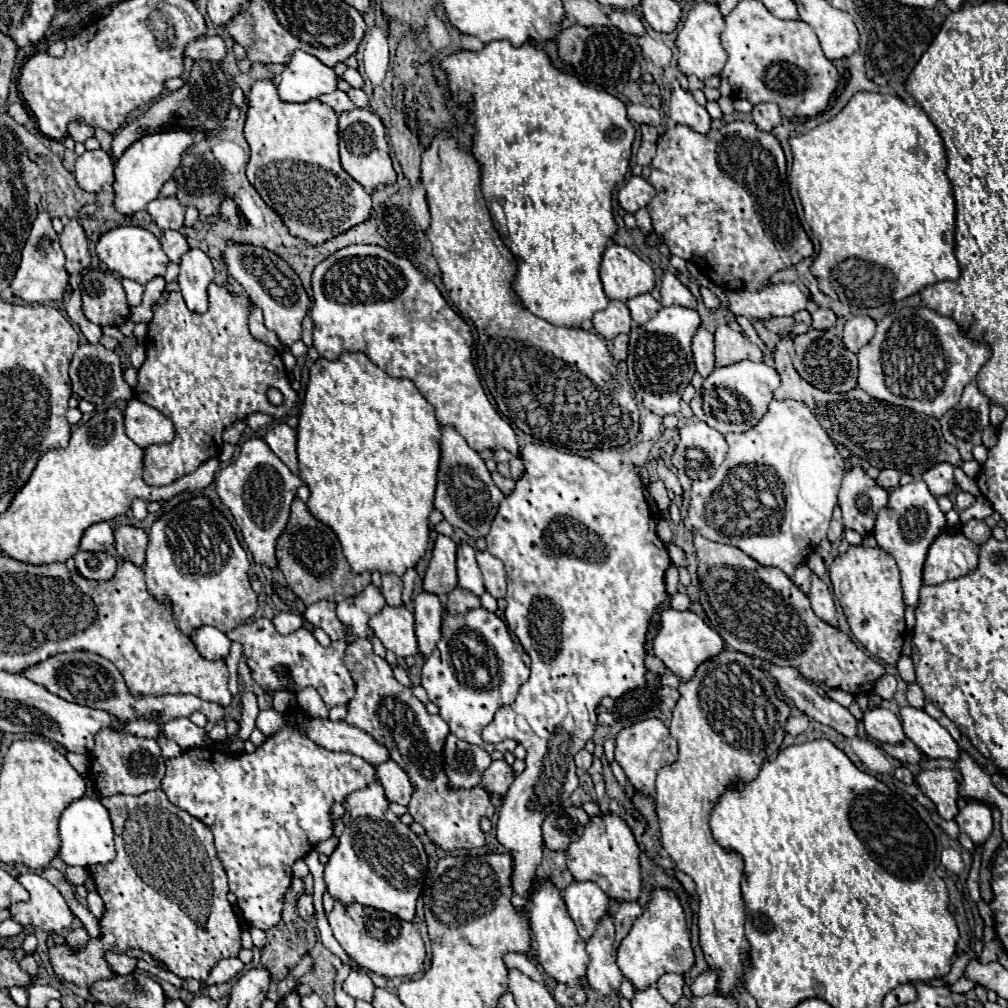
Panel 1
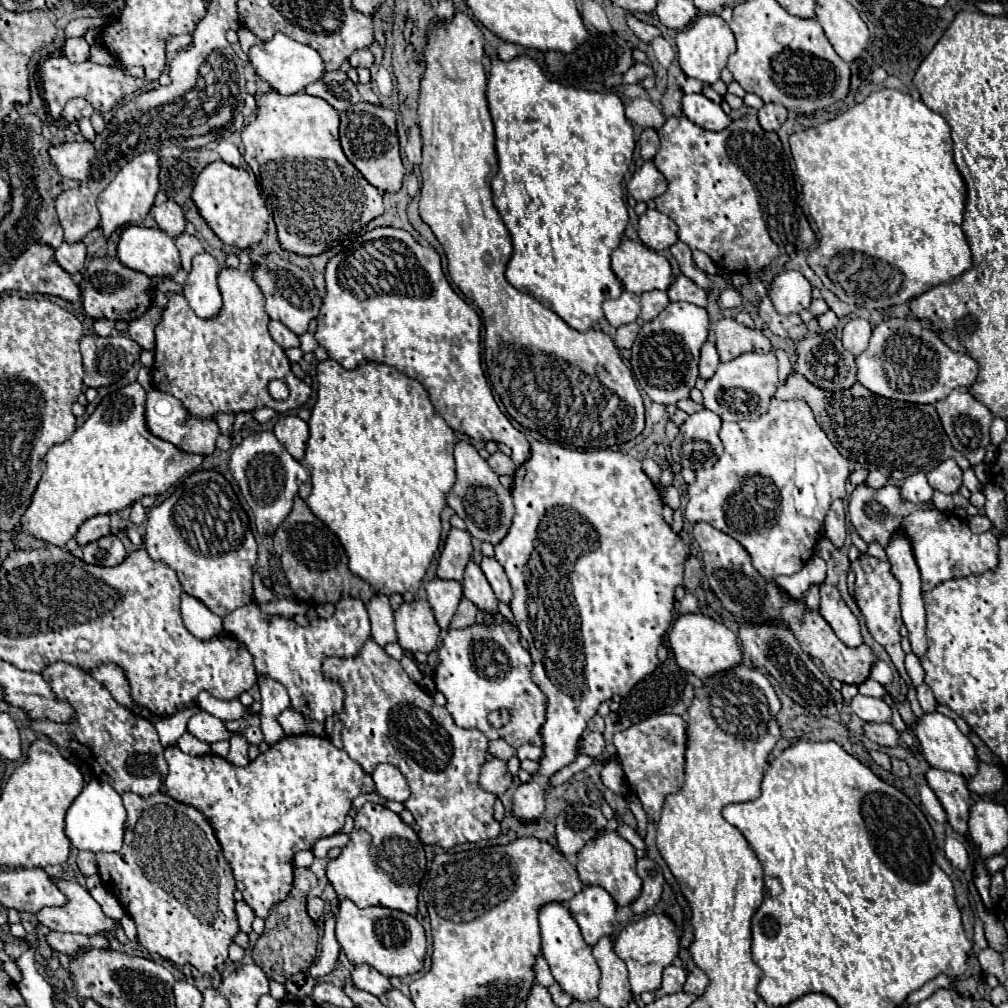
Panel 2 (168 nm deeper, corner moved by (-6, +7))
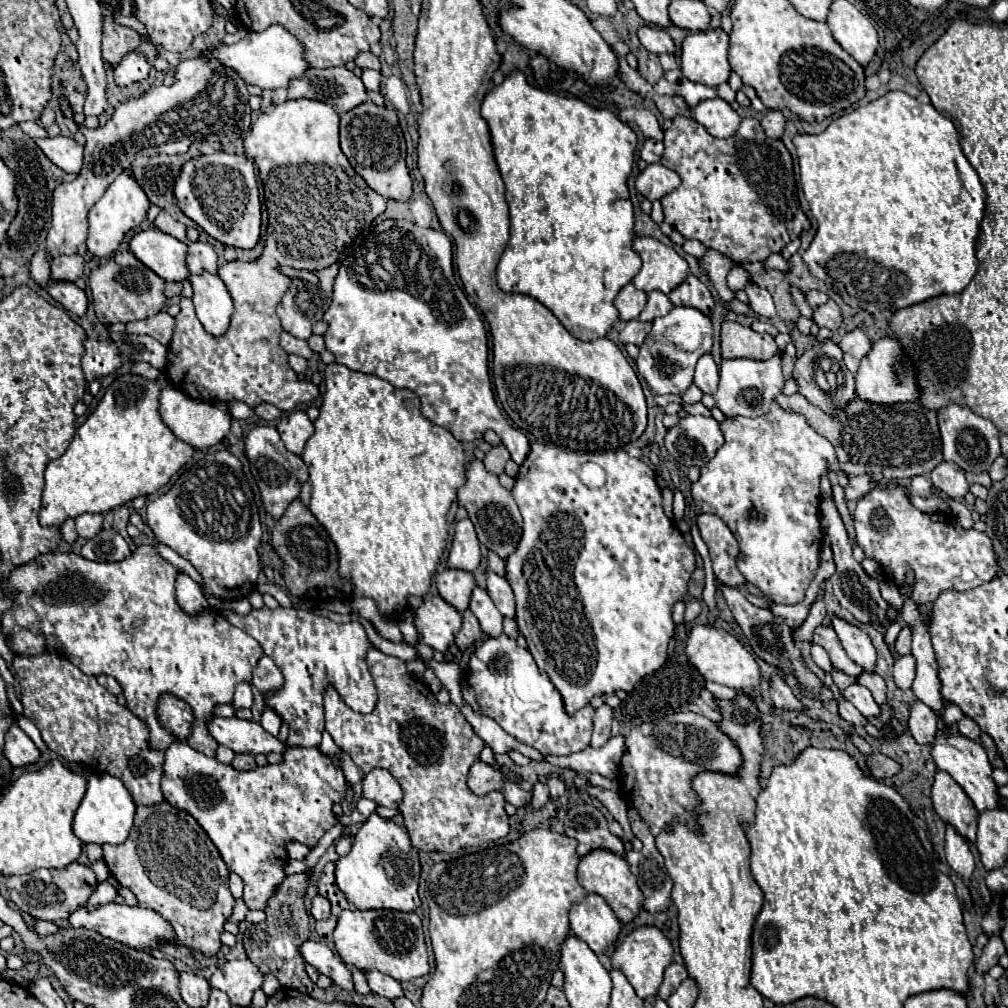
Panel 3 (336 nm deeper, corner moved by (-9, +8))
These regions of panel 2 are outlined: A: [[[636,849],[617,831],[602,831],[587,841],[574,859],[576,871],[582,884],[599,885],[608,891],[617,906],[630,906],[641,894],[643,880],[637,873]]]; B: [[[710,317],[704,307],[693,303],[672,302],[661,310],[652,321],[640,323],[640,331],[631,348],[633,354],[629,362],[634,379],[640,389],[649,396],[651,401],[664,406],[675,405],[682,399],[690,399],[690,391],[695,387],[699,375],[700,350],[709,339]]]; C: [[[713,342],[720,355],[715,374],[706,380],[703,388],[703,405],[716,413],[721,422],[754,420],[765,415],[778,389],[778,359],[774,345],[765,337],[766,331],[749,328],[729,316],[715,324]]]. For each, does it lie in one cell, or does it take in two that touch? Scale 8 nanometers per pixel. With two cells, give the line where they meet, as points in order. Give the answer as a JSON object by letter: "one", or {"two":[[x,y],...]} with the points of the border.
{"A":"one","B":"one","C":{"two":[[773,349],[767,352],[745,352],[731,360],[720,362]]}}

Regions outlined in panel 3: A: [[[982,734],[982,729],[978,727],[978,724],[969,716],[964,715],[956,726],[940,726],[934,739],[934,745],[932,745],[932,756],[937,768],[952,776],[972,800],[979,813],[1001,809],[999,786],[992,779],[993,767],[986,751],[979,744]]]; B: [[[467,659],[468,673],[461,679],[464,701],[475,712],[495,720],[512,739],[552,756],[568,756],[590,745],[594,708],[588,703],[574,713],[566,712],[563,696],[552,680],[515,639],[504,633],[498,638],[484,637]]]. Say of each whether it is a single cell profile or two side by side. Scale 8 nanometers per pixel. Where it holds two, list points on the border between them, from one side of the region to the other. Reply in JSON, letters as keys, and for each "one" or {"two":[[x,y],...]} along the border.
{"A":{"two":[[956,726],[955,728],[963,735],[978,743]]},"B":"one"}

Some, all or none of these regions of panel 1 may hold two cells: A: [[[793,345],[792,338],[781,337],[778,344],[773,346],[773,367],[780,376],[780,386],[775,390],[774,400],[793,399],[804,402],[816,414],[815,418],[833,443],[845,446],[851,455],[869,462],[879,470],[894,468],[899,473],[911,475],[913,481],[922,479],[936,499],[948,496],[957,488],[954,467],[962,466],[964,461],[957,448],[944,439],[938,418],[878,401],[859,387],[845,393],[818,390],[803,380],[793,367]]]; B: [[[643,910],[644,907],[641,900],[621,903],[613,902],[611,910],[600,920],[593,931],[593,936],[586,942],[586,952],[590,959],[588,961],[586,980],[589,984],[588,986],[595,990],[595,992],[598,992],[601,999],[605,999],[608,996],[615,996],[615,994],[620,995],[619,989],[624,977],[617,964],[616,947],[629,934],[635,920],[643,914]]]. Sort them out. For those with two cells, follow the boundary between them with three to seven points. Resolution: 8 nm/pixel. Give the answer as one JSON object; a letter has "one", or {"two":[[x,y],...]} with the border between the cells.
{"A":{"two":[[953,467],[947,461],[937,463],[929,467],[922,474],[922,478]]},"B":{"two":[[609,912],[614,925],[613,945],[615,947]]}}

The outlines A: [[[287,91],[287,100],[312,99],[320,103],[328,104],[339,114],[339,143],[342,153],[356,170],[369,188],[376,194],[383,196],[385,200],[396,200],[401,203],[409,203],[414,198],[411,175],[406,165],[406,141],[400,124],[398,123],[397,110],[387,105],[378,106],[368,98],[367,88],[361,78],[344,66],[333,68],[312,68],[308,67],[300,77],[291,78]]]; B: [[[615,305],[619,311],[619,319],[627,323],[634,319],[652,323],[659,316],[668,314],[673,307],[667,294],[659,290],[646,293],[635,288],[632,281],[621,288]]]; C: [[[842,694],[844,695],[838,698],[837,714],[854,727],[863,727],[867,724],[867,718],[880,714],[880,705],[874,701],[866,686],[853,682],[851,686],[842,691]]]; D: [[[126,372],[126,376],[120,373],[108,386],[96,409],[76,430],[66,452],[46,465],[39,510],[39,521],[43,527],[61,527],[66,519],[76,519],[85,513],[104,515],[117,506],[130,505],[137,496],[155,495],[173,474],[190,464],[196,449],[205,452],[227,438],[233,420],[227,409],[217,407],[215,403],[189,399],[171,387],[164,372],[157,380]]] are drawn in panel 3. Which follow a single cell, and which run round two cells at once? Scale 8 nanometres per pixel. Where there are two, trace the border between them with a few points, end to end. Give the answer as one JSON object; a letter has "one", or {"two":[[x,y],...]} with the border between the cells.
{"A":{"two":[[368,100],[366,99],[339,115]]},"B":{"two":[[647,293],[647,299],[637,315],[637,319]]},"C":{"two":[[842,696],[854,707],[866,718]]},"D":{"two":[[170,387],[167,386],[158,397],[161,419],[178,438],[189,443],[195,449]]}}

